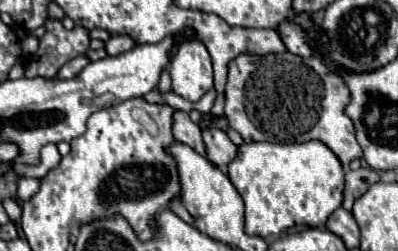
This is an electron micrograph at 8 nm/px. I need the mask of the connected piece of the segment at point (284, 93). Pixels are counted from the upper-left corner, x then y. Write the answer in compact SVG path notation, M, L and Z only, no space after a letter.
M291 52L283 54L267 54L261 58L255 56L237 56L229 62L229 78L225 88L225 114L229 118L231 128L235 128L245 142L271 142L271 144L295 144L307 140L319 140L327 144L335 156L341 160L343 168L349 170L349 162L353 158L361 158L361 146L355 138L355 126L351 126L351 118L347 118L345 108L351 100L347 84L341 76L329 70L317 54L311 58L295 56Z

